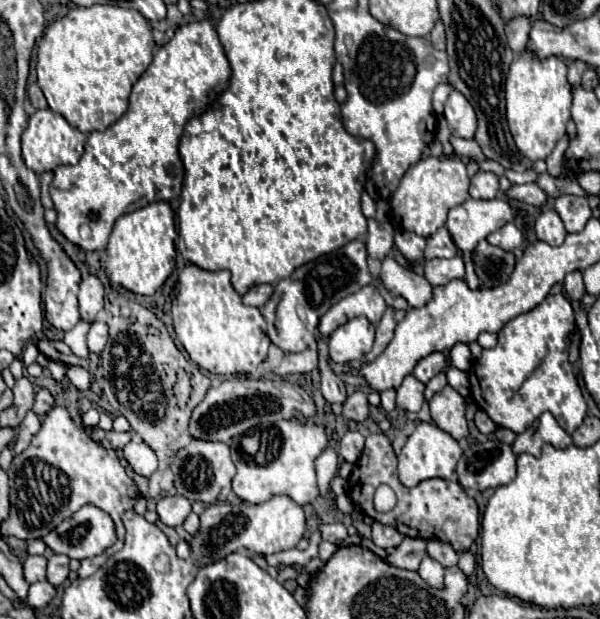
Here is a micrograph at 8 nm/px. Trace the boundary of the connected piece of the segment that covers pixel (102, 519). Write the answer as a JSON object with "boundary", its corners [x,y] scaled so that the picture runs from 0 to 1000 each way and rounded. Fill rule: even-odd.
{"boundary":[[[140,816],[133,826],[127,826],[117,838],[103,842],[87,861],[80,861],[73,868],[73,877],[90,890],[90,893],[103,893],[113,897],[117,903],[143,903],[143,900],[160,900],[167,893],[173,893],[180,884],[187,884],[193,877],[193,851],[187,835],[170,826],[160,816]],[[133,851],[137,851],[137,868],[133,868]]]}

